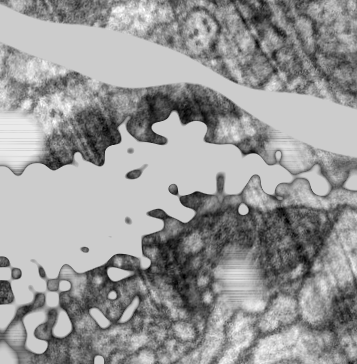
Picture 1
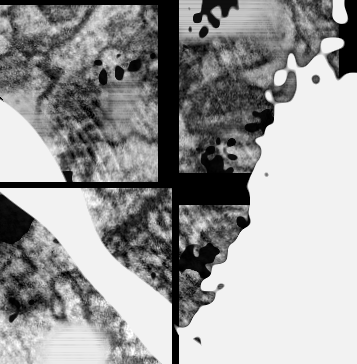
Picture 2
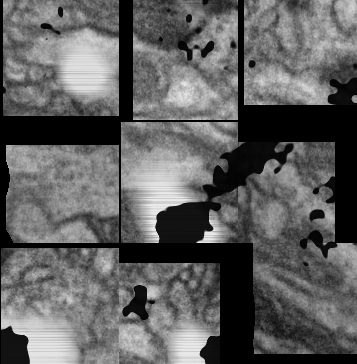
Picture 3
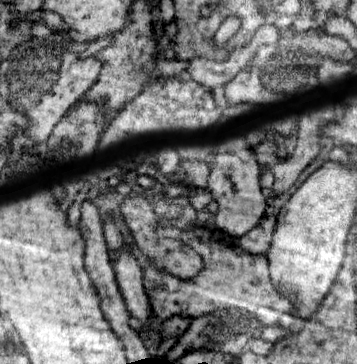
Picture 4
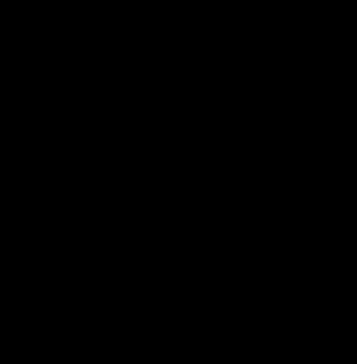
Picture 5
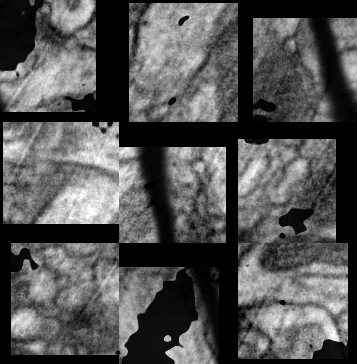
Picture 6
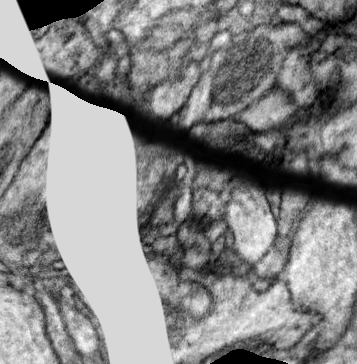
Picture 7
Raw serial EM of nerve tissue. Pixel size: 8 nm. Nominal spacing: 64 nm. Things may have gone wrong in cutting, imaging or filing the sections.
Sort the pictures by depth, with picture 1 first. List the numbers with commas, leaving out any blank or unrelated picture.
1, 3, 2, 6, 4, 7

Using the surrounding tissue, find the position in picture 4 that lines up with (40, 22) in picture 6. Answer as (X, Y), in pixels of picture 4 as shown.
(206, 218)

